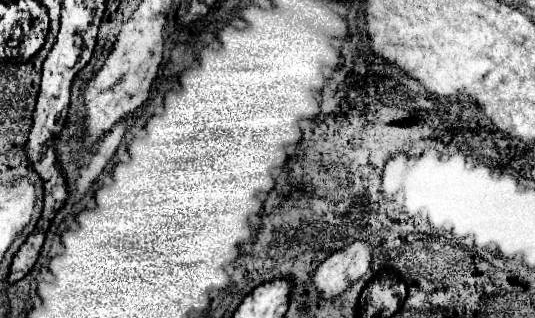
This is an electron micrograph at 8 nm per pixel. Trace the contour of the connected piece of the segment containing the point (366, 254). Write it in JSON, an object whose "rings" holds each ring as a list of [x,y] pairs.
{"rings":[[[354,241],[340,251],[334,251],[316,269],[312,281],[322,297],[338,297],[356,279],[360,279],[372,263],[372,245],[368,241]]]}

